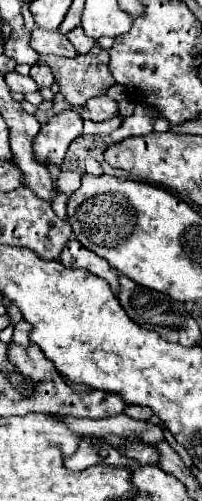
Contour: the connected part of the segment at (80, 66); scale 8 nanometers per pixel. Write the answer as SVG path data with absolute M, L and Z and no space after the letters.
M95 46L87 54L77 54L75 58L61 58L61 56L41 56L39 62L47 64L55 76L55 82L61 88L61 94L67 98L69 104L73 106L83 106L89 98L101 96L115 84L115 78L109 70L109 52Z

